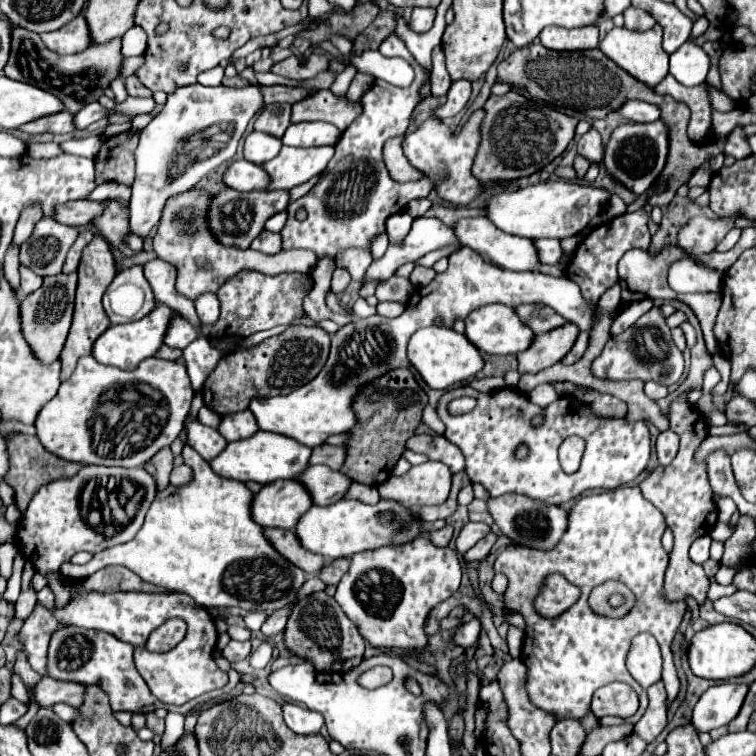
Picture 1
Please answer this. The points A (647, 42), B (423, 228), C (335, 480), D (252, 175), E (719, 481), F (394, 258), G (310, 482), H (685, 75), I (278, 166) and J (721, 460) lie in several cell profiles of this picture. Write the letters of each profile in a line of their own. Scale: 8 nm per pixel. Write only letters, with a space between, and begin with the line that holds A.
A
B F
C G
D
E J
H
I

